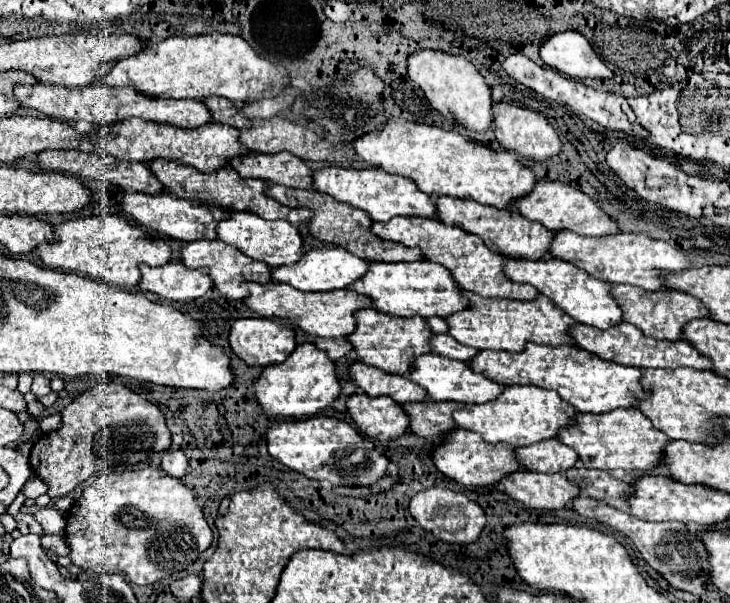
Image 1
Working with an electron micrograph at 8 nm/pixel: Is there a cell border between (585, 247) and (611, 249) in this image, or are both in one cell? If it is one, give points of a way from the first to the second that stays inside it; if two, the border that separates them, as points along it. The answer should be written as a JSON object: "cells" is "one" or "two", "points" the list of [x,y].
{"cells":"one","points":[[601,245]]}

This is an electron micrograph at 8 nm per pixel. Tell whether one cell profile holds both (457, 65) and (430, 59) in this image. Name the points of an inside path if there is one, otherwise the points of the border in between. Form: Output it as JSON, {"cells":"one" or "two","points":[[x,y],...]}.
{"cells":"one","points":[[443,71]]}

